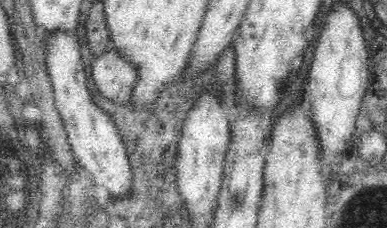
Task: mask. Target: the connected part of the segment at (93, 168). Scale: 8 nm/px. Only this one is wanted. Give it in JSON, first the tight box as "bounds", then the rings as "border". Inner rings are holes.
{"bounds":[46,32,133,197],"border":[[[58,32],[54,37],[46,37],[46,61],[48,64],[55,105],[61,114],[68,140],[78,164],[94,182],[109,191],[110,197],[123,197],[133,189],[133,167],[129,154],[119,136],[114,118],[105,113],[99,104],[93,102],[91,90],[87,86],[83,59],[77,36]]]}

